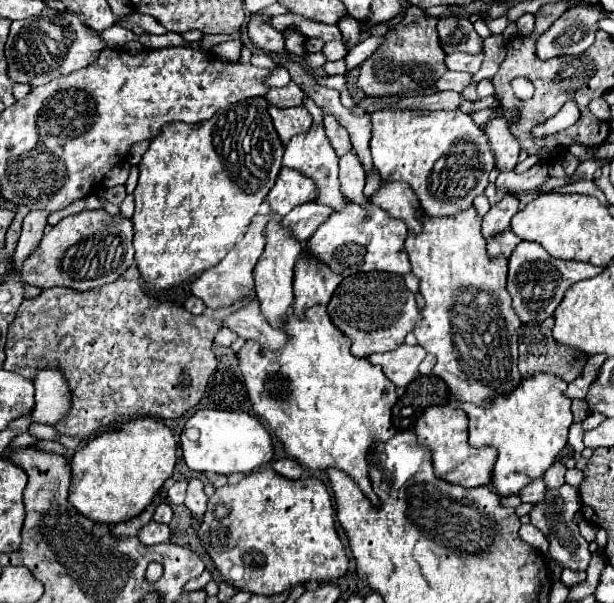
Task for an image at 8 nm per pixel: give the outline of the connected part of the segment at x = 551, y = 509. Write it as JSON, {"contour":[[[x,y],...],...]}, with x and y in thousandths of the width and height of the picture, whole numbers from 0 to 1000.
{"contour":[[[919,801],[909,811],[889,811],[889,828],[883,834],[870,837],[870,844],[863,847],[863,867],[866,871],[883,871],[883,877],[893,884],[893,891],[896,891],[893,920],[912,940],[925,940],[932,947],[954,947],[964,917],[958,914],[958,897],[945,887],[941,871],[932,864],[932,857],[935,857],[935,851],[941,844],[945,844],[945,818],[941,818],[941,811],[935,811],[925,801]]]}

